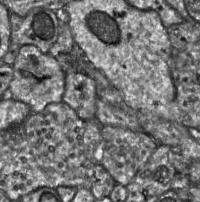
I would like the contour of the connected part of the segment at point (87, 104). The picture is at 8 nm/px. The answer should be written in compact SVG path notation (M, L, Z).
M80 72L66 73L62 103L69 105L82 120L95 119L97 99L93 79Z

